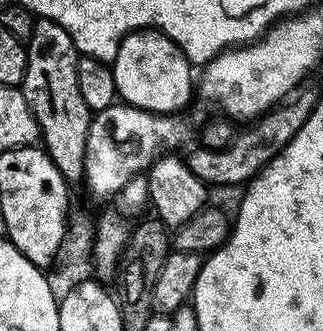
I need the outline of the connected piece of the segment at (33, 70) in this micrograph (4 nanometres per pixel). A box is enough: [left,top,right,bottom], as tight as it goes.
[19,19,91,186]

